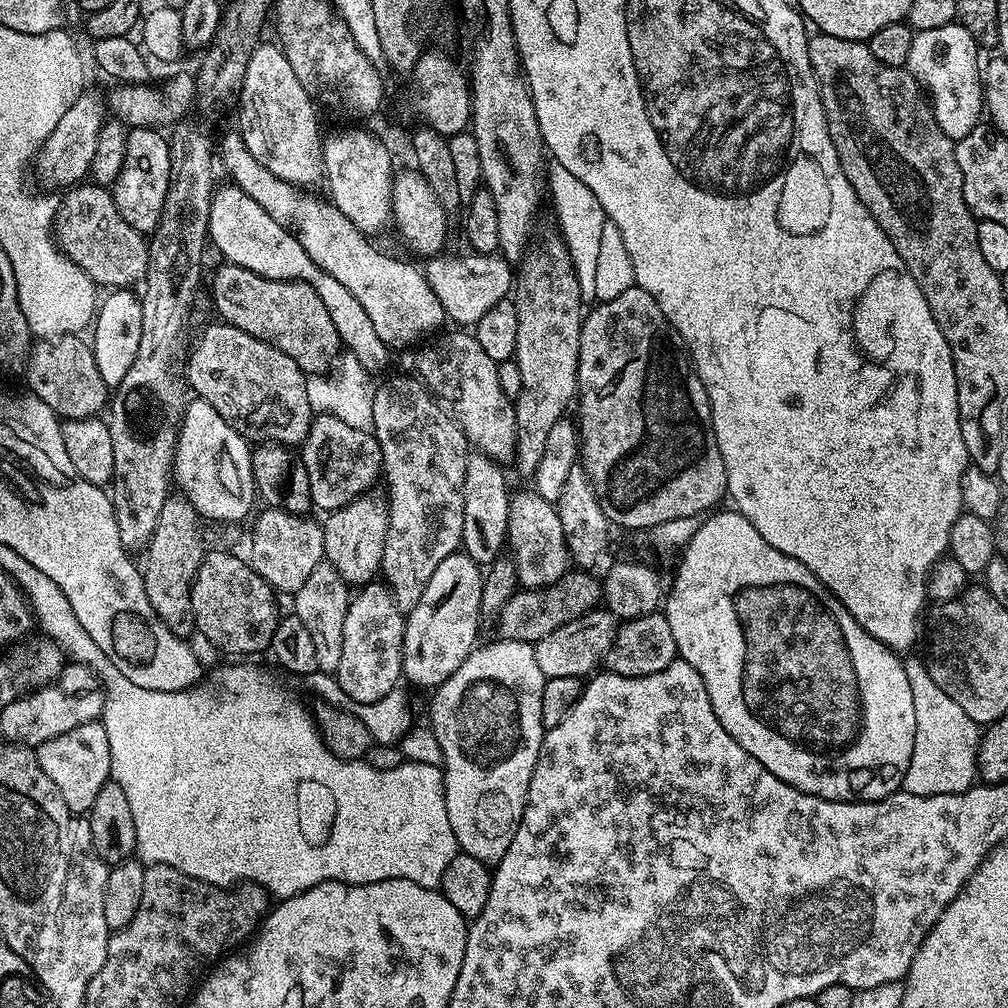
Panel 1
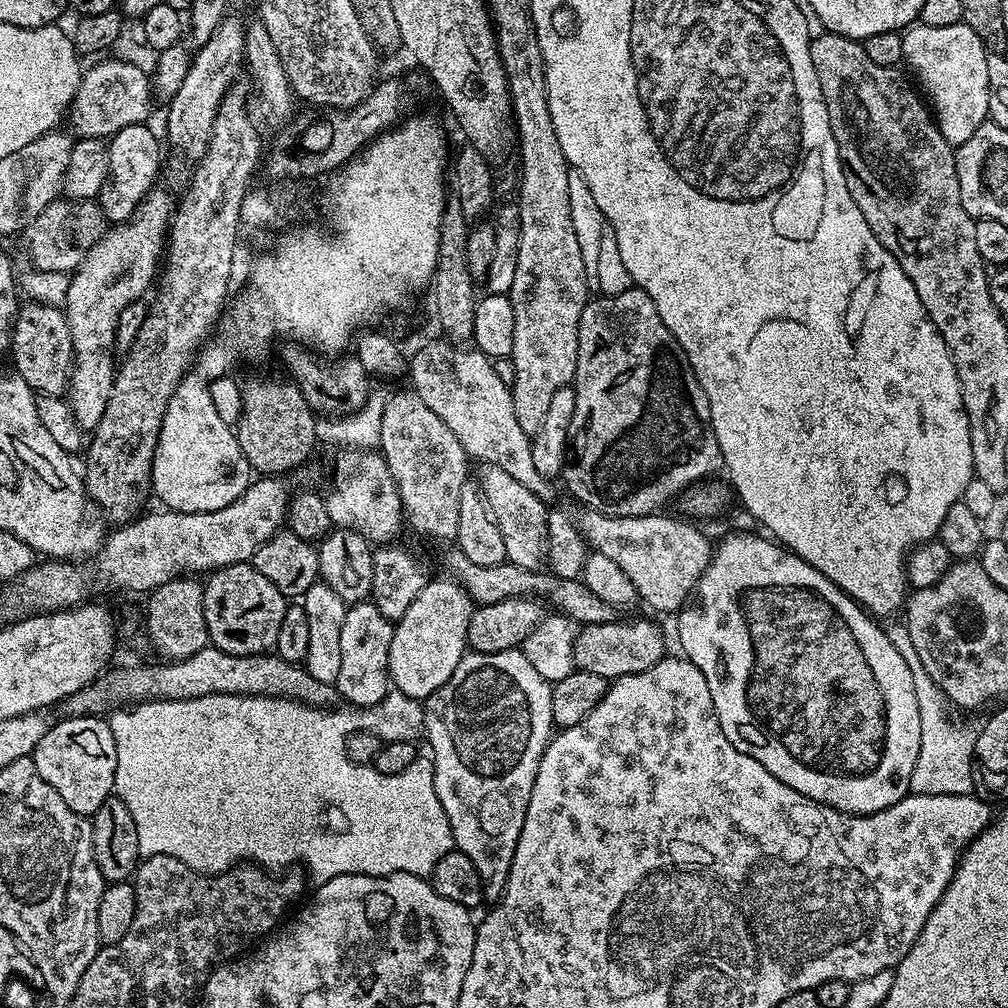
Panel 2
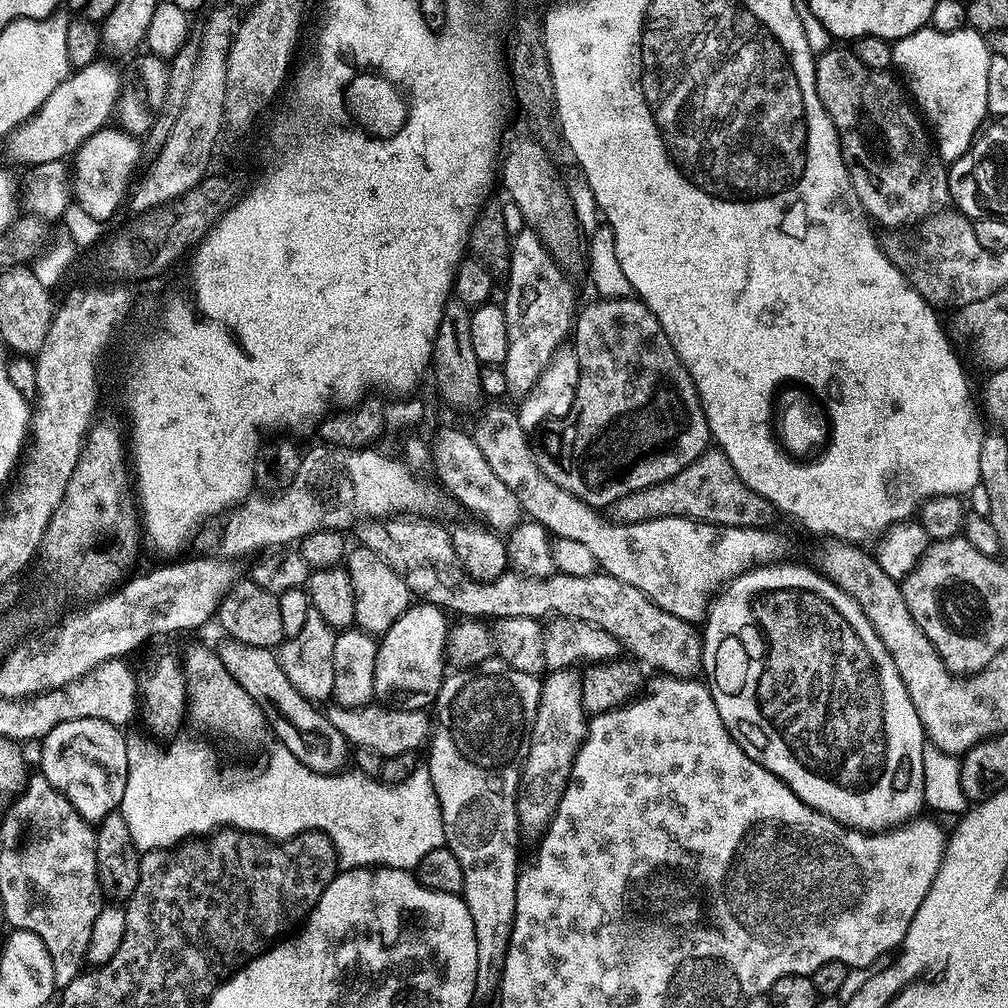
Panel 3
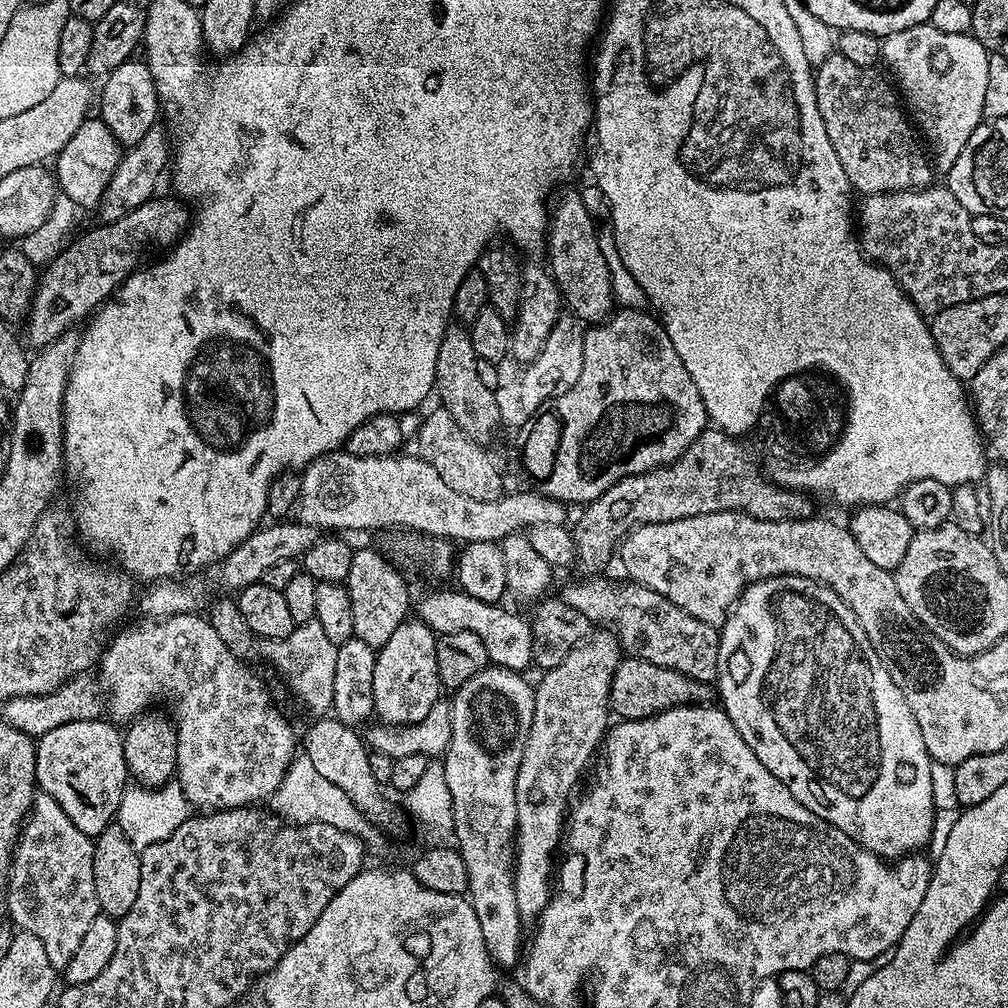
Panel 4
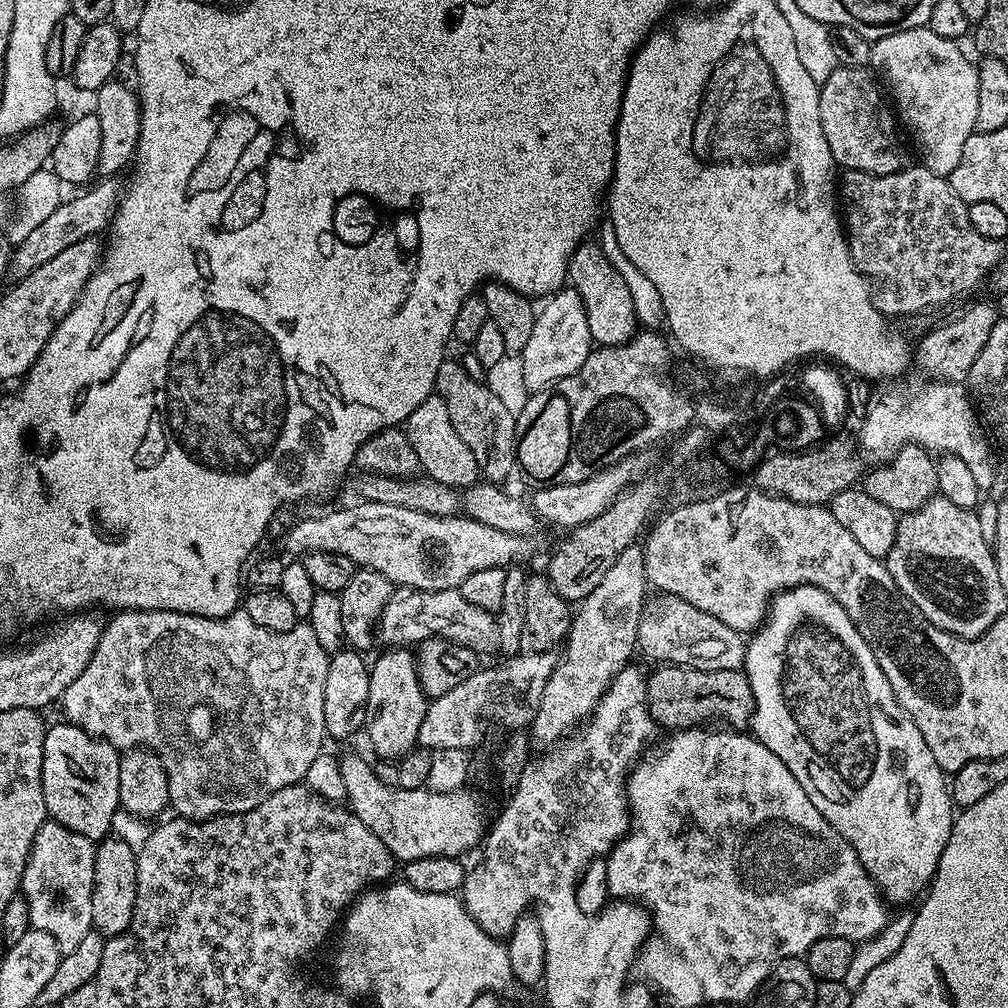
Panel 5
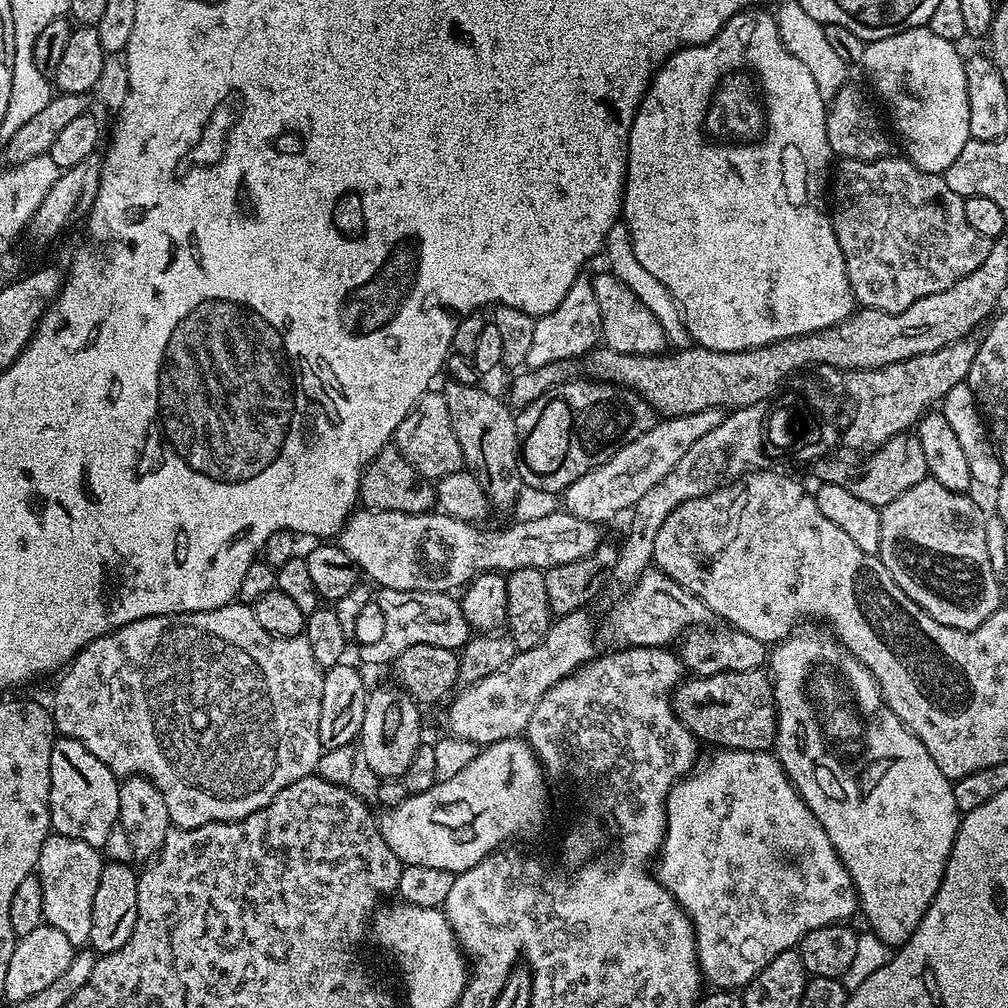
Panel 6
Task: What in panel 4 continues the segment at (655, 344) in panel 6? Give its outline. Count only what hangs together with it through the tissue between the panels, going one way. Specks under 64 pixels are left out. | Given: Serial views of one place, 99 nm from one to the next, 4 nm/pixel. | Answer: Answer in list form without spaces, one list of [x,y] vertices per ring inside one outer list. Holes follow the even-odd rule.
[[[564,192],[558,196],[550,208],[546,264],[553,280],[560,288],[560,295],[567,311],[577,316],[585,325],[599,324],[601,320],[607,320],[613,315],[614,297],[610,270],[606,266],[602,246],[598,246],[598,224],[592,221],[592,216],[578,193]]]

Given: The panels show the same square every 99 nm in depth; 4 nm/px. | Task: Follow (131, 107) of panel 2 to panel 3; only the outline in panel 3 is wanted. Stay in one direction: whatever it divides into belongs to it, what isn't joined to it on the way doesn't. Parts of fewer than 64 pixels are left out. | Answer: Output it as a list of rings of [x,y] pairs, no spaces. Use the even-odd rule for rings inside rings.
[[[97,58],[84,68],[77,68],[63,80],[42,102],[42,106],[31,119],[22,124],[11,135],[12,148],[20,152],[20,158],[30,164],[54,162],[71,157],[98,130],[102,130],[113,119],[120,103],[122,72],[104,58]]]

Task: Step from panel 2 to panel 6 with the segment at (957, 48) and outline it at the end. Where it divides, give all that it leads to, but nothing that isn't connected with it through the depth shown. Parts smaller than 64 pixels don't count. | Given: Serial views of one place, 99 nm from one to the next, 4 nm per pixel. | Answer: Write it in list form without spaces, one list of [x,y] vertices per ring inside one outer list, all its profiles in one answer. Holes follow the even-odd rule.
[[[926,26],[911,28],[886,38],[869,40],[864,45],[862,68],[868,71],[872,84],[878,95],[884,99],[888,112],[892,115],[892,124],[898,135],[904,139],[907,159],[914,166],[927,172],[943,173],[962,154],[962,146],[972,139],[970,134],[970,102],[966,98],[965,57],[953,41],[938,38]]]

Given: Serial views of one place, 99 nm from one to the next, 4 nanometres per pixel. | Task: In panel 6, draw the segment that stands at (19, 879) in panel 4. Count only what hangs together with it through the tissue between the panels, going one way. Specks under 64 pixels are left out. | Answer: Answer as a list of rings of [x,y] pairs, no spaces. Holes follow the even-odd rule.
[[[49,835],[36,863],[42,882],[42,910],[47,924],[62,930],[74,946],[88,944],[90,938],[90,910],[94,910],[94,890],[98,890],[105,861],[100,860],[101,849],[78,838]]]

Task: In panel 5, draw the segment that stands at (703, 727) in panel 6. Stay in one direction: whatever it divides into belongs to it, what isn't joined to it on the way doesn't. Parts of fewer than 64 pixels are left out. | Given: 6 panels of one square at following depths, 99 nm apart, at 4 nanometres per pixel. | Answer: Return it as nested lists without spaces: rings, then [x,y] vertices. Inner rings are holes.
[[[679,666],[657,668],[660,669],[648,676],[648,709],[661,729],[699,728],[709,722],[719,722],[732,730],[744,730],[749,727],[756,699],[752,697],[750,682],[743,671],[707,672]]]

